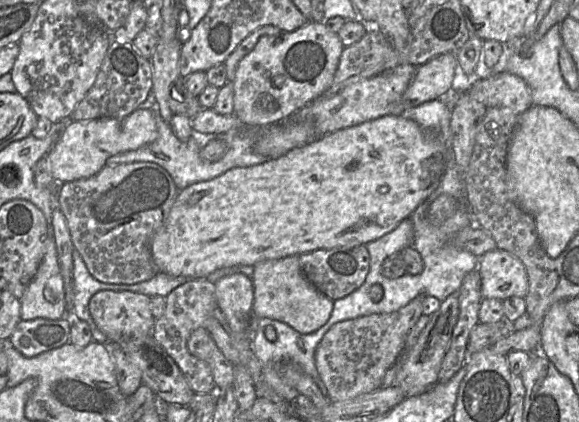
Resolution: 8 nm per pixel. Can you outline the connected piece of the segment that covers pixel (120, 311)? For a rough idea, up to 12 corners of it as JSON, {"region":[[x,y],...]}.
{"region":[[101,290],[89,312],[118,345],[151,334],[150,297]]}

